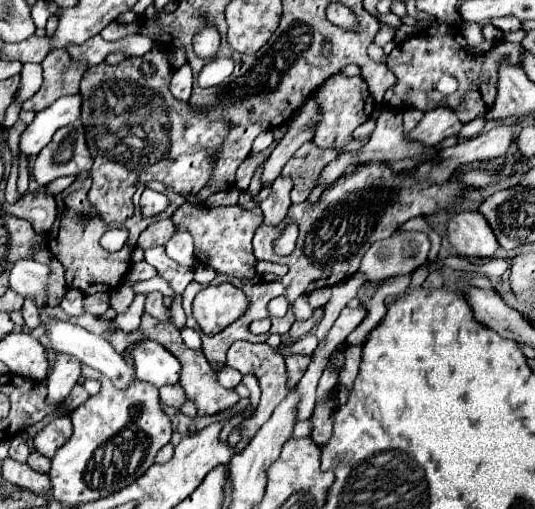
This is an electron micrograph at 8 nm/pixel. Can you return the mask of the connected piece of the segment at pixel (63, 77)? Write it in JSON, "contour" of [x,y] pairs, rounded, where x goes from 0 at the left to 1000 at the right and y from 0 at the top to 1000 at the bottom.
{"contour":[[[95,100],[80,116],[80,163],[73,179],[43,198],[43,218],[77,218],[99,206],[118,187],[136,187],[148,179],[148,159],[155,139],[129,139],[136,128],[121,100]]]}

